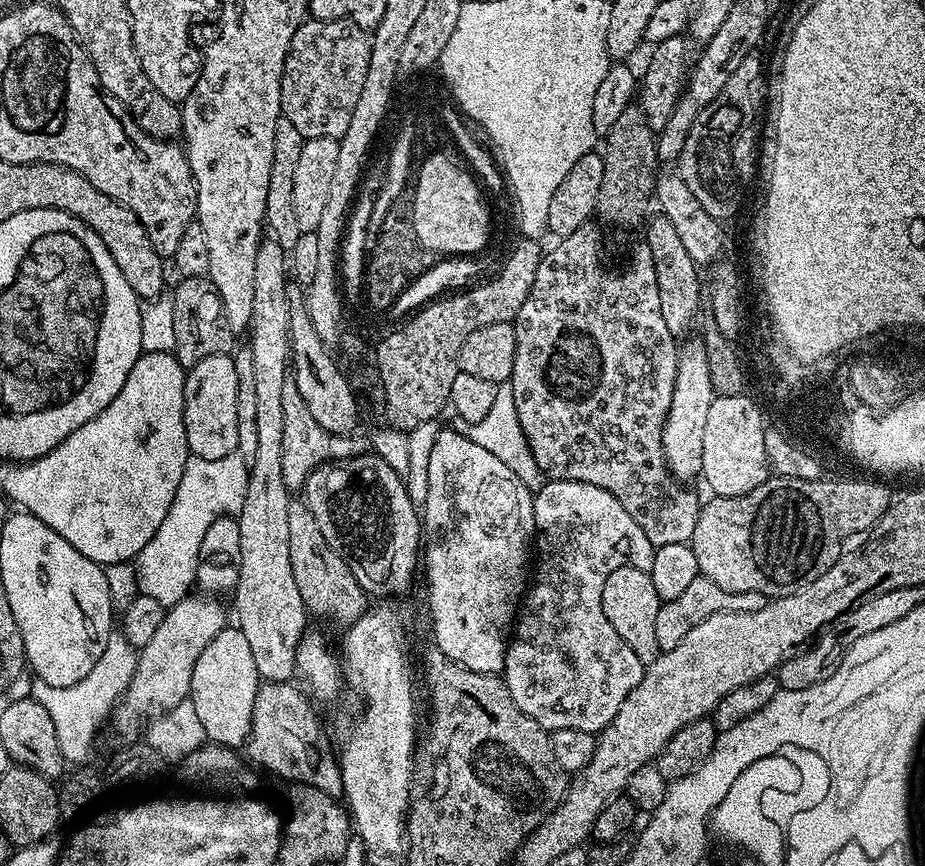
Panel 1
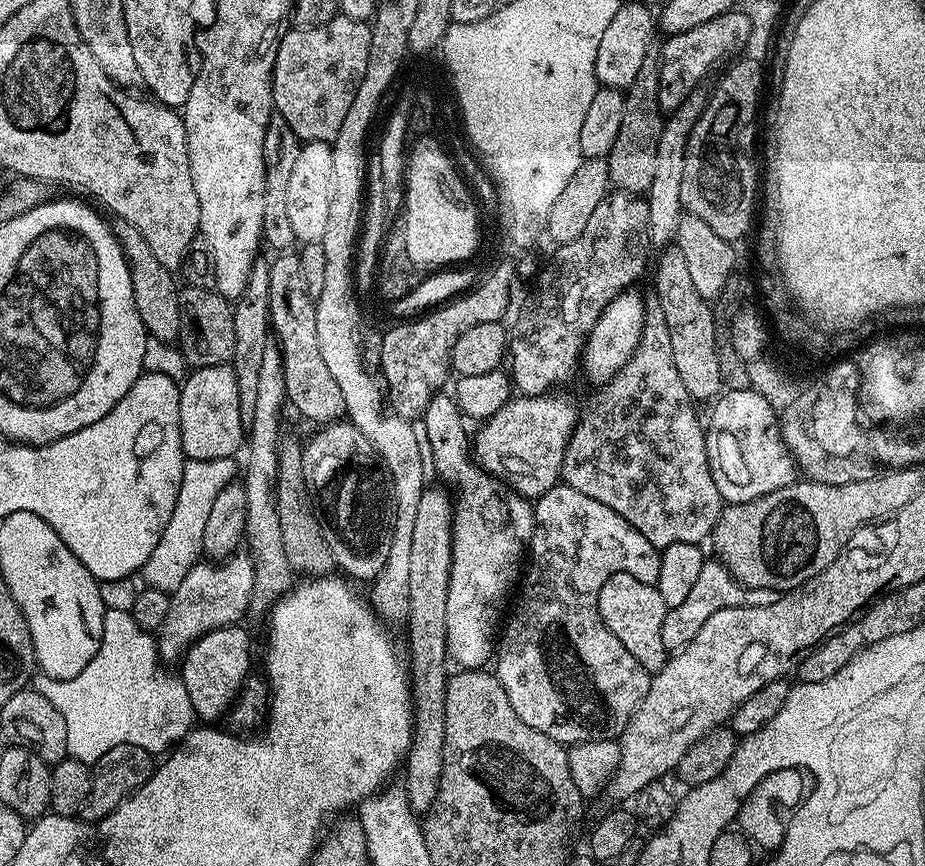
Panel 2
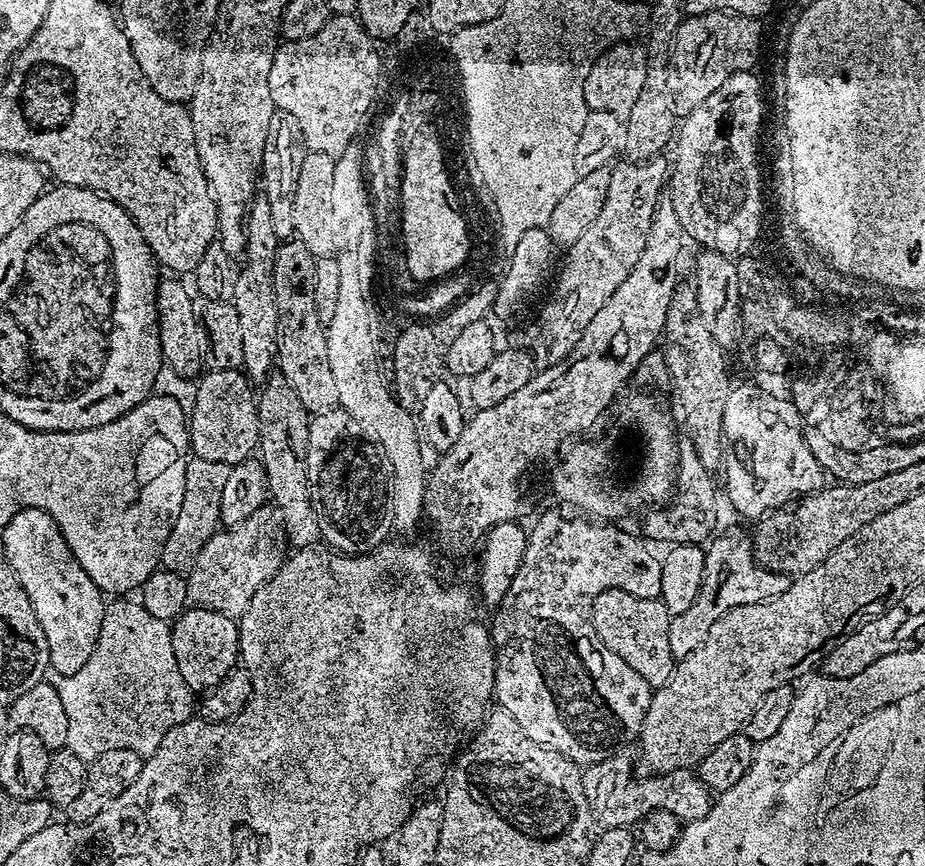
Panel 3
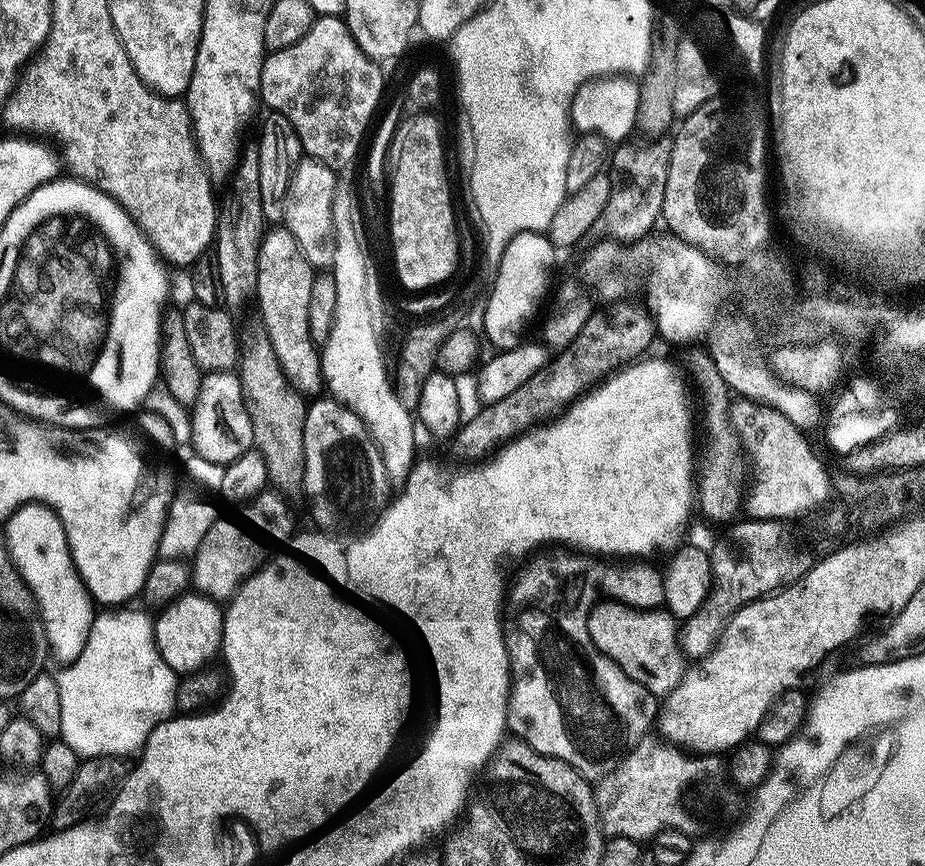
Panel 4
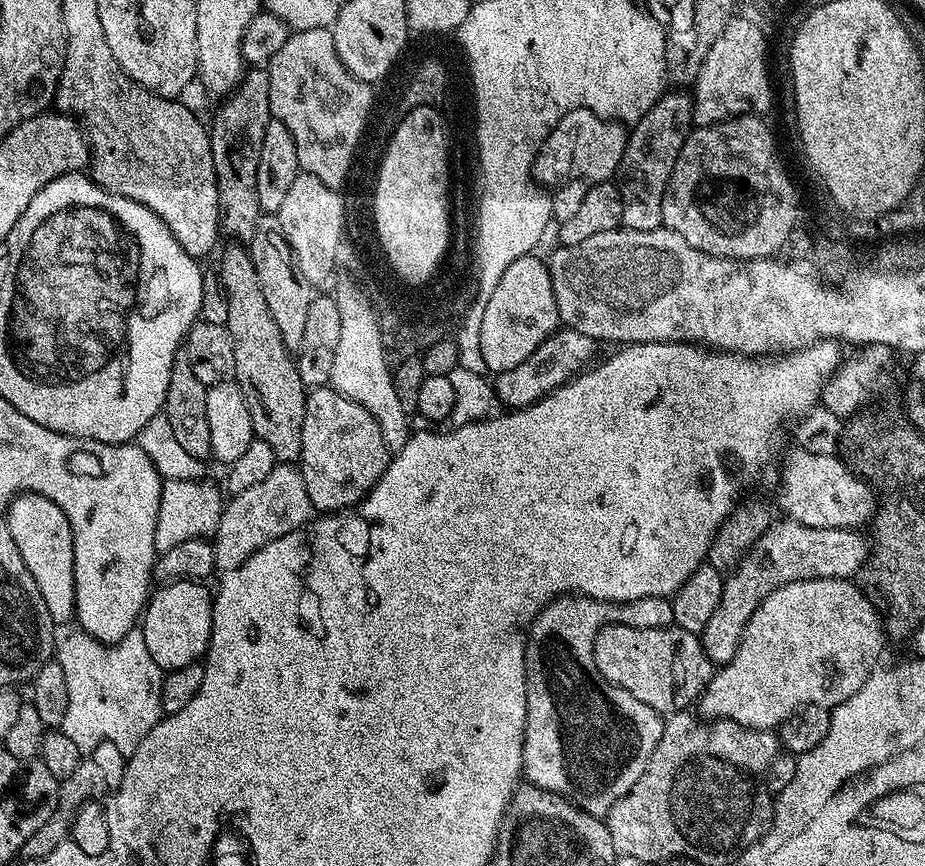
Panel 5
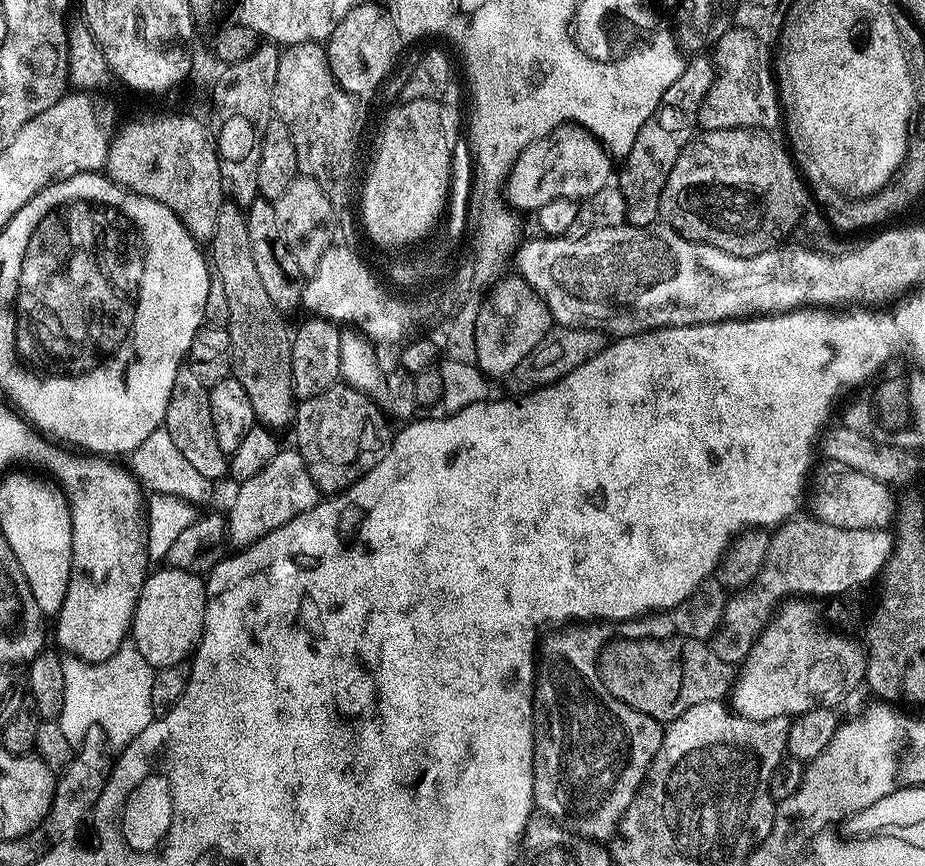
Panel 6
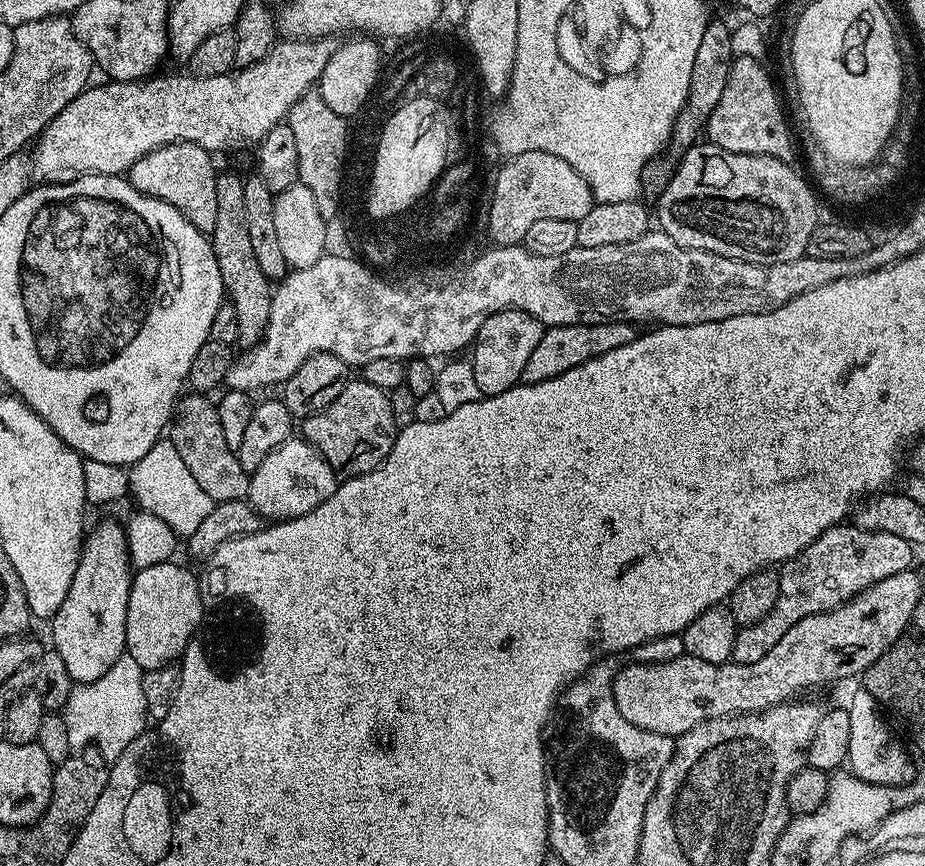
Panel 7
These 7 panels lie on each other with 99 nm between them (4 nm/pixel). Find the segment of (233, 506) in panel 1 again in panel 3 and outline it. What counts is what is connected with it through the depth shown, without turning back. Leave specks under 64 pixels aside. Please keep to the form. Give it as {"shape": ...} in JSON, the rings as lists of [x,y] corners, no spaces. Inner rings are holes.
{"shape":[[[188,460],[186,466],[186,490],[182,494],[182,506],[178,510],[178,518],[174,518],[174,526],[170,530],[170,538],[166,538],[166,546],[160,555],[161,565],[168,570],[180,570],[191,566],[196,555],[206,546],[206,542],[221,527],[220,502],[222,486],[226,482],[229,465],[209,460]]]}

